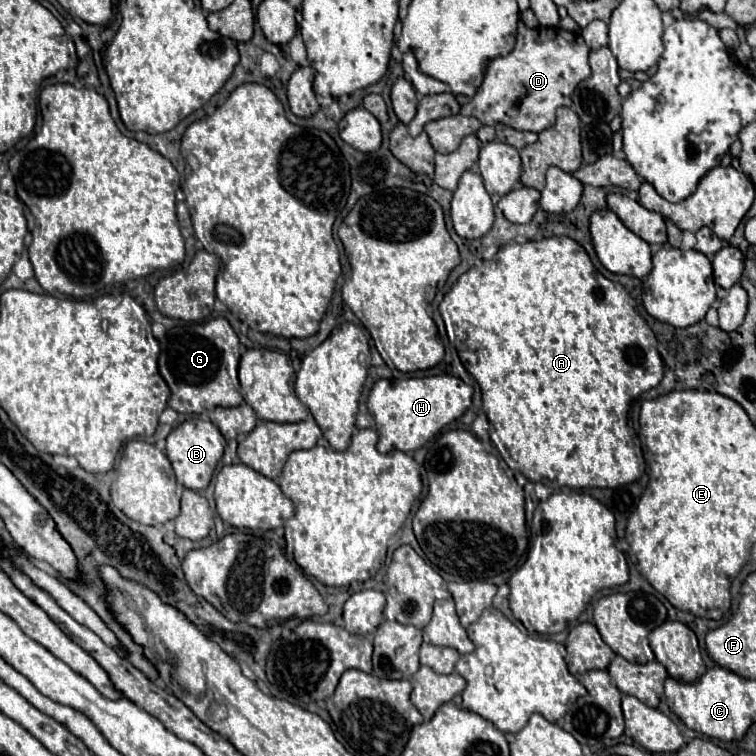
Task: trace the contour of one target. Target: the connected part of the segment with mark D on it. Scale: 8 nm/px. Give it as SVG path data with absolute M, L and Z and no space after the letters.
M519 21L517 43L515 43L513 51L505 57L491 59L481 87L477 89L475 97L467 105L461 107L461 115L477 117L485 125L503 123L503 125L513 127L517 131L541 133L555 123L557 107L563 107L563 105L569 107L571 105L571 93L575 91L579 81L583 81L585 77L591 75L587 59L589 59L589 47L585 45L585 41L579 33L571 33L571 31L565 31L559 27L555 27L555 29L543 29L543 27L527 29Z

